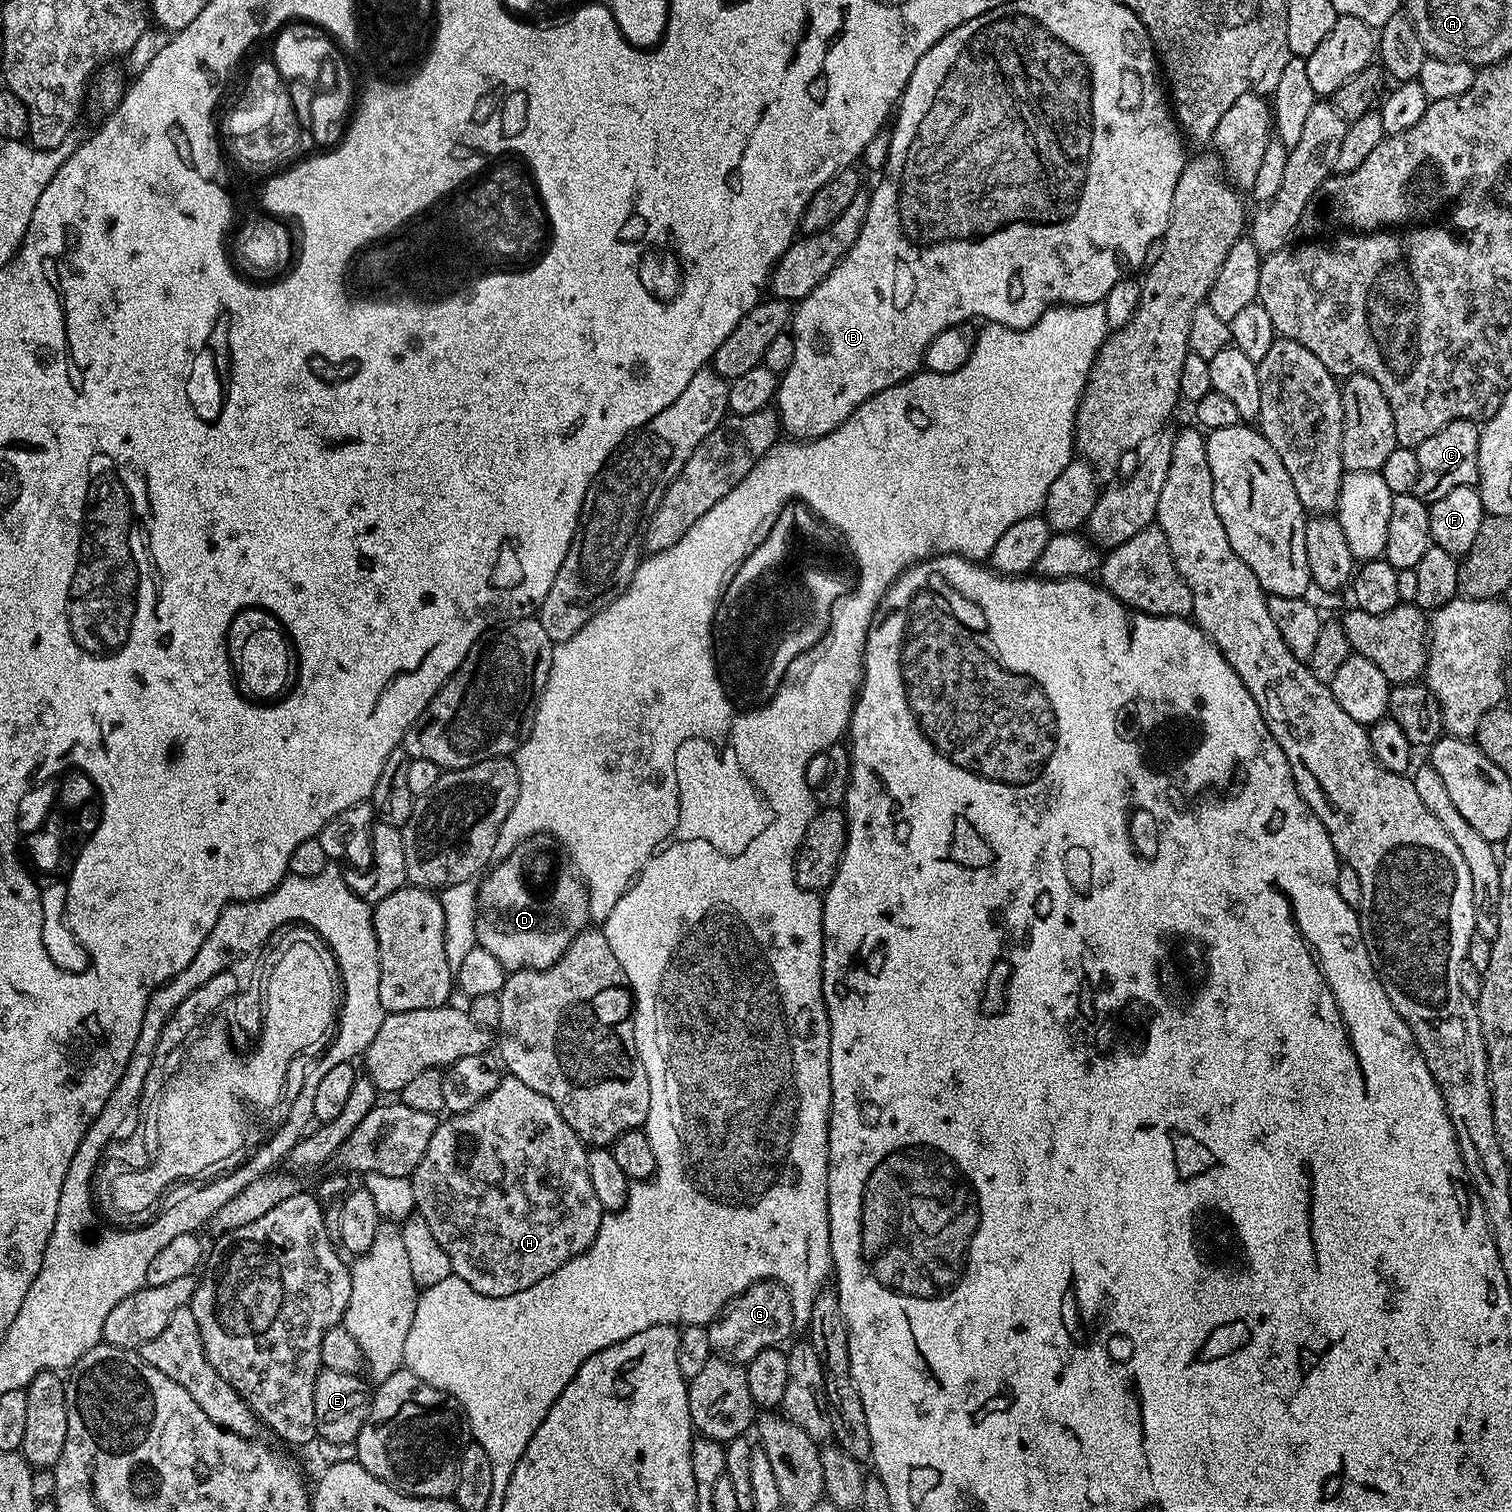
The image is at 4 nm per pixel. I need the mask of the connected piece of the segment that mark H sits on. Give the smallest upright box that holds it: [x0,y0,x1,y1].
[411,1075,606,1298]

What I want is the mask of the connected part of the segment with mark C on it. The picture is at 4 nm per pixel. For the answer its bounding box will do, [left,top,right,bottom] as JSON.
[1414,420,1481,505]

